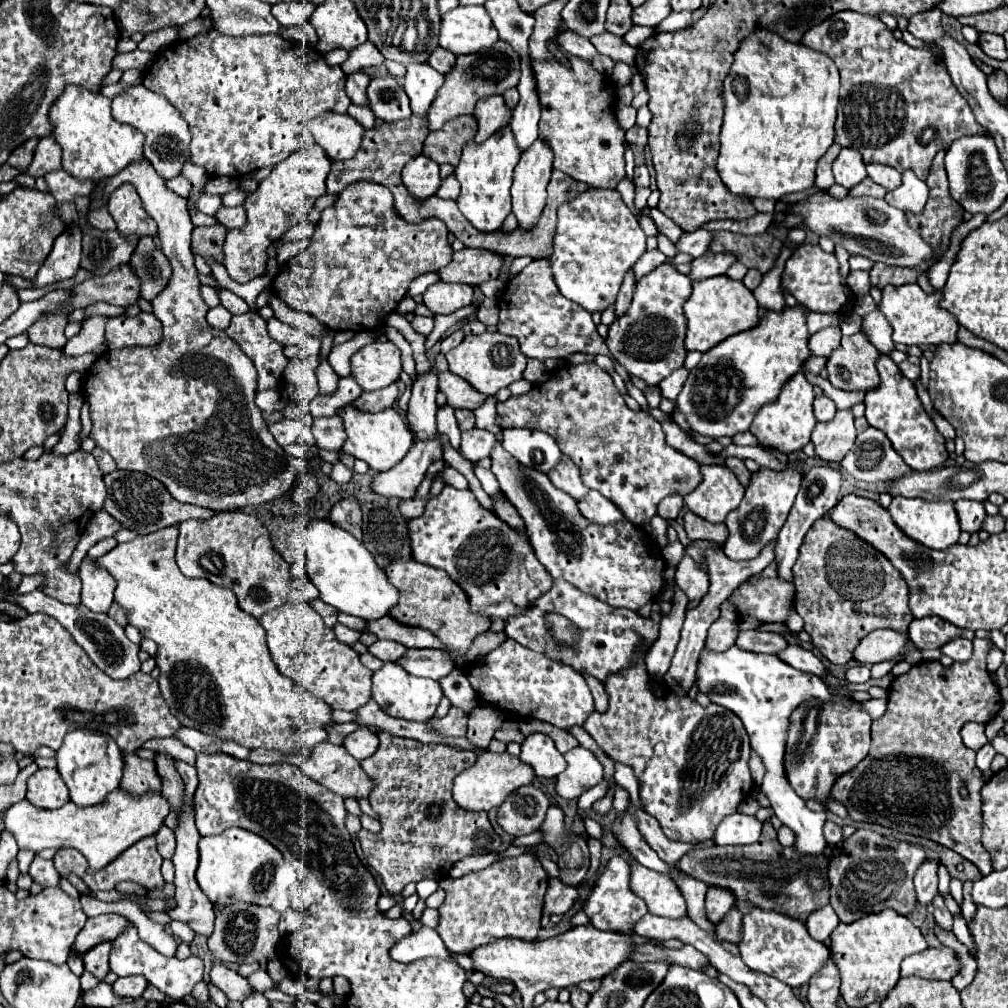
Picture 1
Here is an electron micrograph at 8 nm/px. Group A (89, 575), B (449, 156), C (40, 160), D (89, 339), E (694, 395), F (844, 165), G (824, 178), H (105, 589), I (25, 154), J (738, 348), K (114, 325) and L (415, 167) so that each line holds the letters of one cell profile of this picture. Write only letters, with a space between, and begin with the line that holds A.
A H
B
C
D
E J
F
G
I
K
L

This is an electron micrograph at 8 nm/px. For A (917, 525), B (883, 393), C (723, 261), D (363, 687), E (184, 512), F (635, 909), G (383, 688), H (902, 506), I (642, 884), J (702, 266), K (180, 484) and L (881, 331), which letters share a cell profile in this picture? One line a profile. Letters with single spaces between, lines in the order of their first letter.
A H
B
C J
D
E
F
G
I
K
L

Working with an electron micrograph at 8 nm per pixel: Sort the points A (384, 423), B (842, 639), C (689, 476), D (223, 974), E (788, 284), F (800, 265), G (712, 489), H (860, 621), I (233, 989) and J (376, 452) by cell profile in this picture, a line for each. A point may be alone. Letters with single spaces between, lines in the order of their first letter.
A J
B H
C
D I
E F
G

